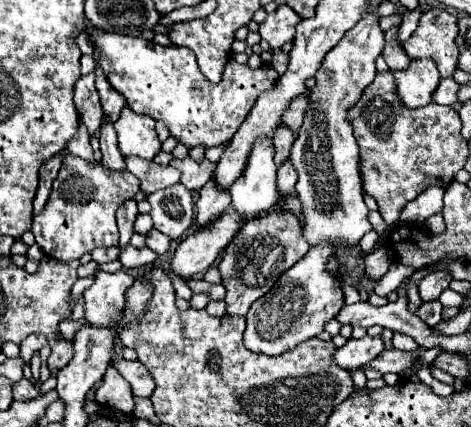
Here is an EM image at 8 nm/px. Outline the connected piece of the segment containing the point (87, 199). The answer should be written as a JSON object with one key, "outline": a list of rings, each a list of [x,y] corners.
{"outline":[[[65,157],[57,179],[53,181],[51,197],[45,209],[33,217],[33,235],[43,253],[57,261],[73,261],[95,247],[119,245],[115,211],[127,199],[139,193],[141,181],[129,171],[107,171],[99,163],[89,163],[81,157]]]}

